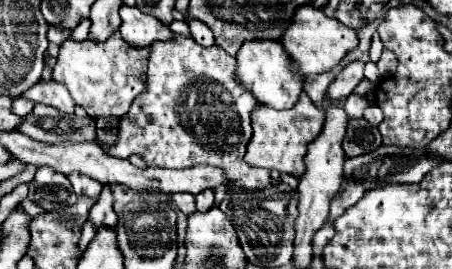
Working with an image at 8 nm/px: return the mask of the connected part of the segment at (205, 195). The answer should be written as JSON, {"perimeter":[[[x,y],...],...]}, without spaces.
{"perimeter":[[[202,191],[196,197],[196,207],[198,211],[208,211],[214,205],[214,191]]]}

